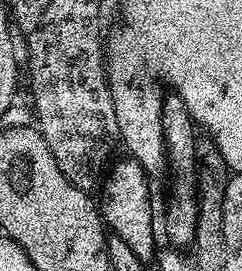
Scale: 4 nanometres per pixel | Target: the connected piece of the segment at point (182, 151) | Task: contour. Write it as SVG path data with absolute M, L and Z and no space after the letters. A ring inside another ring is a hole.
M170 92L162 99L162 145L164 158L170 161L170 170L174 173L174 183L170 186L170 203L166 206L166 234L170 237L169 245L174 248L189 247L194 241L196 220L198 219L198 191L196 189L196 163L194 160L194 143L196 141L196 123L190 117L188 108L180 96Z

